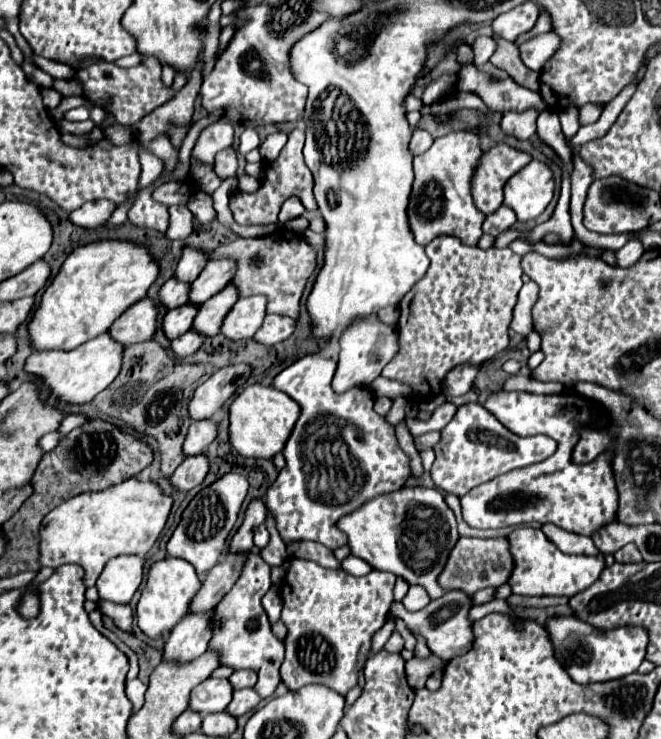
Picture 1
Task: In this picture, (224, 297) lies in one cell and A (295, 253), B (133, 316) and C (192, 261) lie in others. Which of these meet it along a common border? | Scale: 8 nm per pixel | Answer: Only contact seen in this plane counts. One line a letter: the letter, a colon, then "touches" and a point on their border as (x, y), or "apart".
A: touches (236, 289)
B: apart
C: apart

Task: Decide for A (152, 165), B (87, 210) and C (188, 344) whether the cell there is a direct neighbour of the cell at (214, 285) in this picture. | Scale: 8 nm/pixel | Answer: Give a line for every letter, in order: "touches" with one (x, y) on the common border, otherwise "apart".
A: apart
B: apart
C: apart

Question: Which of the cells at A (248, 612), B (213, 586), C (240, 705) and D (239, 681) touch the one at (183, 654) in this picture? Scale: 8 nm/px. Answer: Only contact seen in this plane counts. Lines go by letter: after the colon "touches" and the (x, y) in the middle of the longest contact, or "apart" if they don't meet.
A: touches (210, 631)
B: touches (200, 613)
C: apart
D: apart

